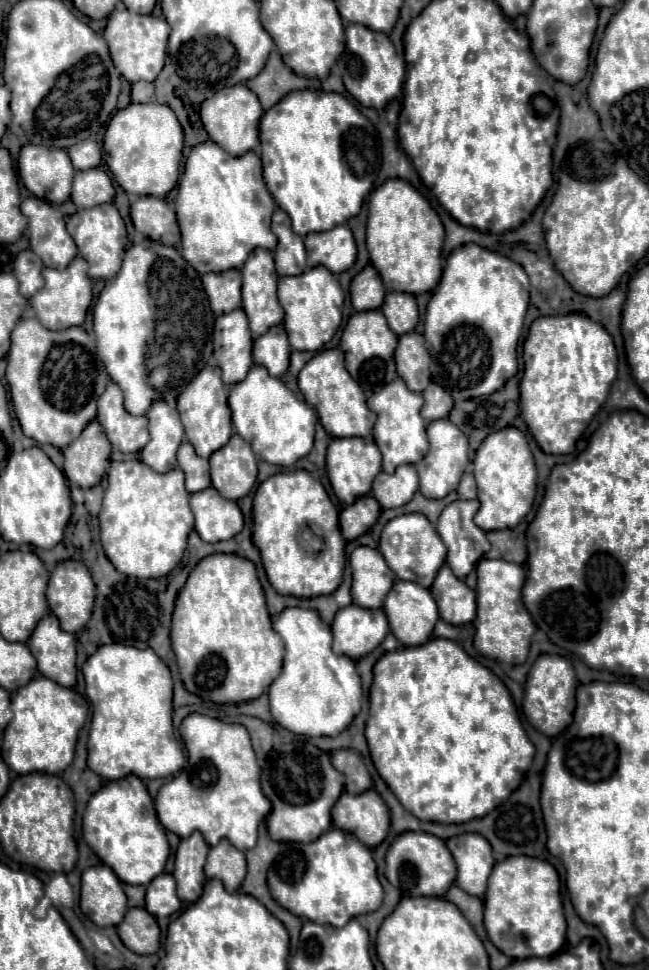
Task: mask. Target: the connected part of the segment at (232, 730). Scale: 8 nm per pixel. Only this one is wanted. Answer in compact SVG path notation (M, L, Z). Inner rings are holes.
M189 713L179 733L187 749L187 765L159 789L157 819L179 837L201 831L211 847L221 839L229 839L241 851L255 847L257 827L271 805L259 783L259 765L247 729L241 723L231 725L203 713Z

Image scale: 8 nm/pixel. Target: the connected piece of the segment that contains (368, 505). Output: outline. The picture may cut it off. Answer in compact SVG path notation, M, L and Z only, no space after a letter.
M363 495L359 497L355 503L347 505L341 513L339 513L339 525L341 525L341 533L347 541L367 533L371 529L371 525L377 521L381 513L381 507L377 505L377 499L371 495Z

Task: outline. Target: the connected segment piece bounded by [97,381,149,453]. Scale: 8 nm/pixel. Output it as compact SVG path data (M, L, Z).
M109 383L105 393L99 397L97 421L105 429L113 449L121 453L135 453L149 441L145 417L133 417L123 407L123 393L117 383Z

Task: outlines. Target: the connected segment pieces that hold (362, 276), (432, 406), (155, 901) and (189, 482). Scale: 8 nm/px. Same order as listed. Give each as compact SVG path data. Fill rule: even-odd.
M367 265L361 273L357 273L351 281L351 303L357 311L379 309L385 297L385 289L381 277L373 265Z
M429 383L429 387L423 391L423 409L421 409L421 417L425 421L435 421L441 417L449 415L449 409L453 407L453 399L451 395L441 389L437 383Z
M157 875L147 885L145 909L155 917L169 917L181 909L181 901L175 895L175 879L171 875Z
M183 441L179 445L177 451L177 465L183 469L185 473L185 489L189 493L197 493L201 489L207 489L211 485L211 477L209 477L209 461L199 457L193 449L193 445L189 445L189 441Z

